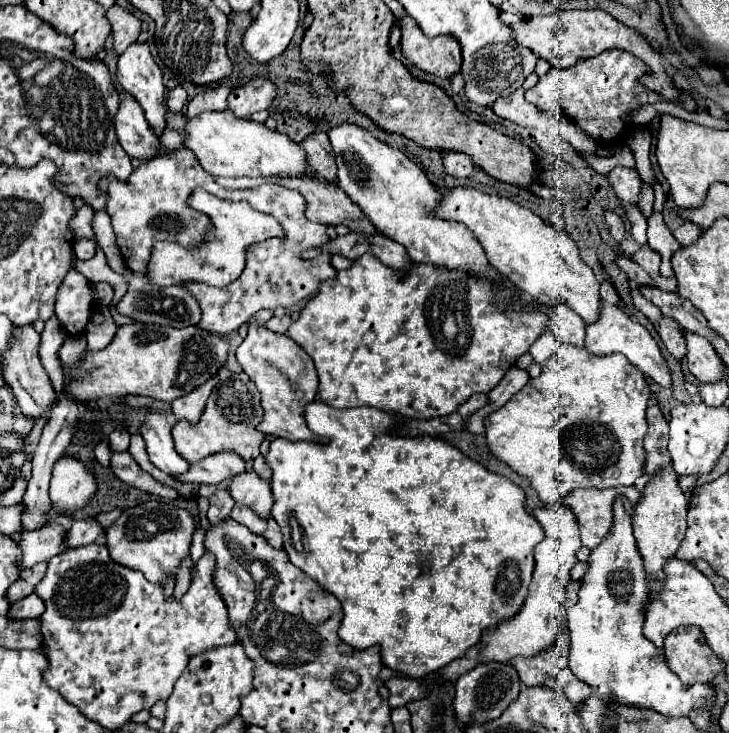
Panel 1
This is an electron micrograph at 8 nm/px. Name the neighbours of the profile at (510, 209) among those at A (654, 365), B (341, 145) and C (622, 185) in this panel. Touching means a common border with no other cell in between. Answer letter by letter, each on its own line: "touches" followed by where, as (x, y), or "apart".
A: touches (598, 315)
B: touches (471, 233)
C: apart

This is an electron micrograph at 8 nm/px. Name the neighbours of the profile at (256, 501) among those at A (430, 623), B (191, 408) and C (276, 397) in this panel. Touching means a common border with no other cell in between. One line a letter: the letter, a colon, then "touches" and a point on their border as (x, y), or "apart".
A: touches (273, 497)
B: apart
C: apart

